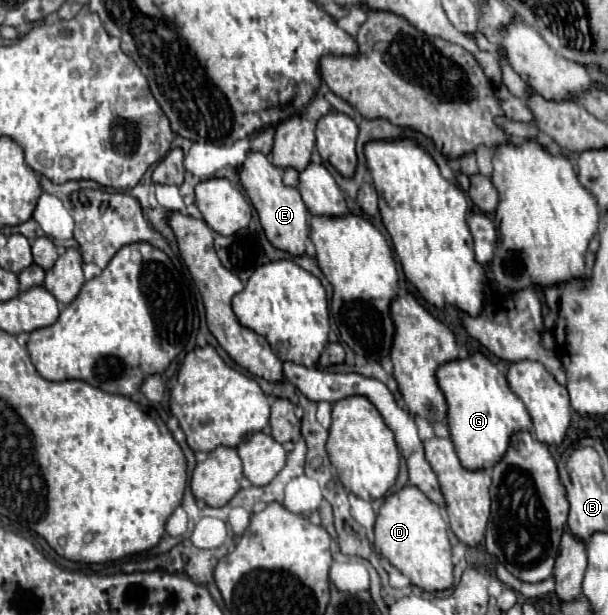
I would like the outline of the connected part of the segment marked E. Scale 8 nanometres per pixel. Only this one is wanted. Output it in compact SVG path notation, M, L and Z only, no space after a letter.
M248 151L246 161L236 169L238 179L246 191L246 195L250 197L252 205L258 211L260 223L266 231L268 241L276 247L282 249L286 253L292 255L304 255L306 253L306 239L310 235L310 223L308 223L308 211L306 205L298 193L296 187L286 187L282 183L282 169L272 165L268 161L268 157L260 151Z

